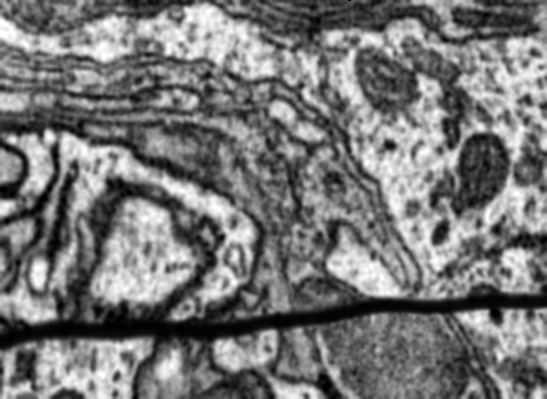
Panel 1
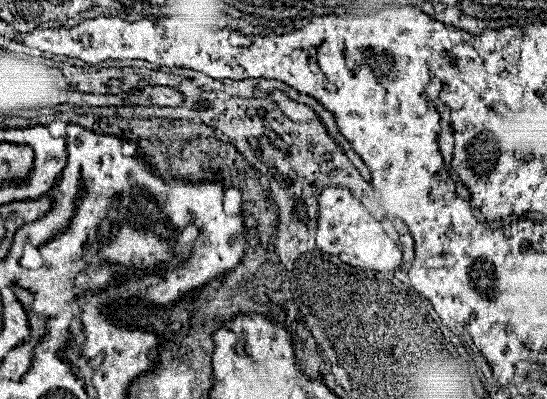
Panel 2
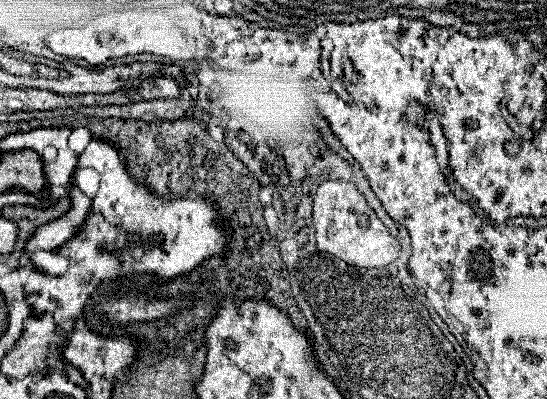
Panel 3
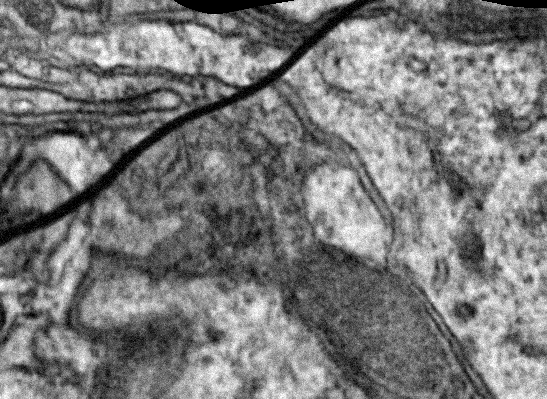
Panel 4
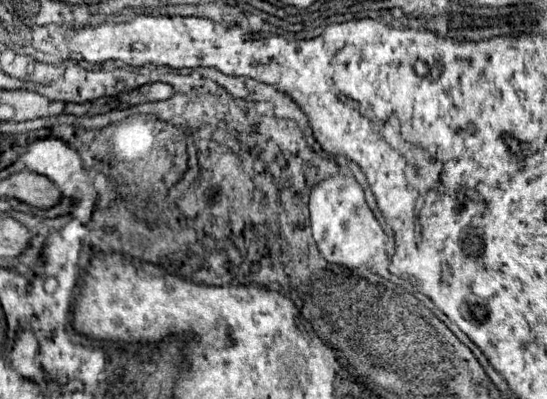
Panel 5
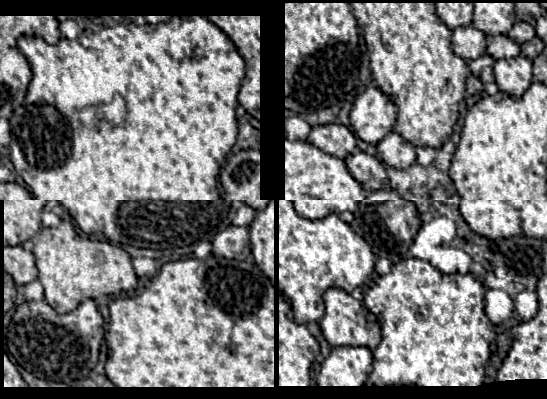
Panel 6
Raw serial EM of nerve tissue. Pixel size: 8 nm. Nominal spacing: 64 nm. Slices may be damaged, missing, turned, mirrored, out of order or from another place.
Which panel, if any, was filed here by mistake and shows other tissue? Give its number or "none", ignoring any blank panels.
6

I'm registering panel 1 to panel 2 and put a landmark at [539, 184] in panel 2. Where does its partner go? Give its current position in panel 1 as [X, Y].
[536, 200]

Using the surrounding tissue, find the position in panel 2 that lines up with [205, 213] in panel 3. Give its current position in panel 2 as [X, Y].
[207, 220]

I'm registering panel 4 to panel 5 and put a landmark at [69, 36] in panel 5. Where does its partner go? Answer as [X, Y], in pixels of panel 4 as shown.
[81, 43]

